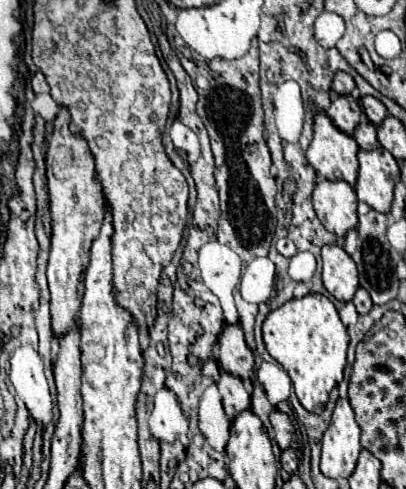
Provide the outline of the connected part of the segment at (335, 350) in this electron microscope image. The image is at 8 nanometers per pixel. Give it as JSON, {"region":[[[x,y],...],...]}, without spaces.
{"region":[[[322,294],[288,300],[266,316],[262,334],[268,354],[288,372],[300,404],[312,414],[322,414],[332,388],[342,380],[348,348],[348,332],[334,304]]]}

